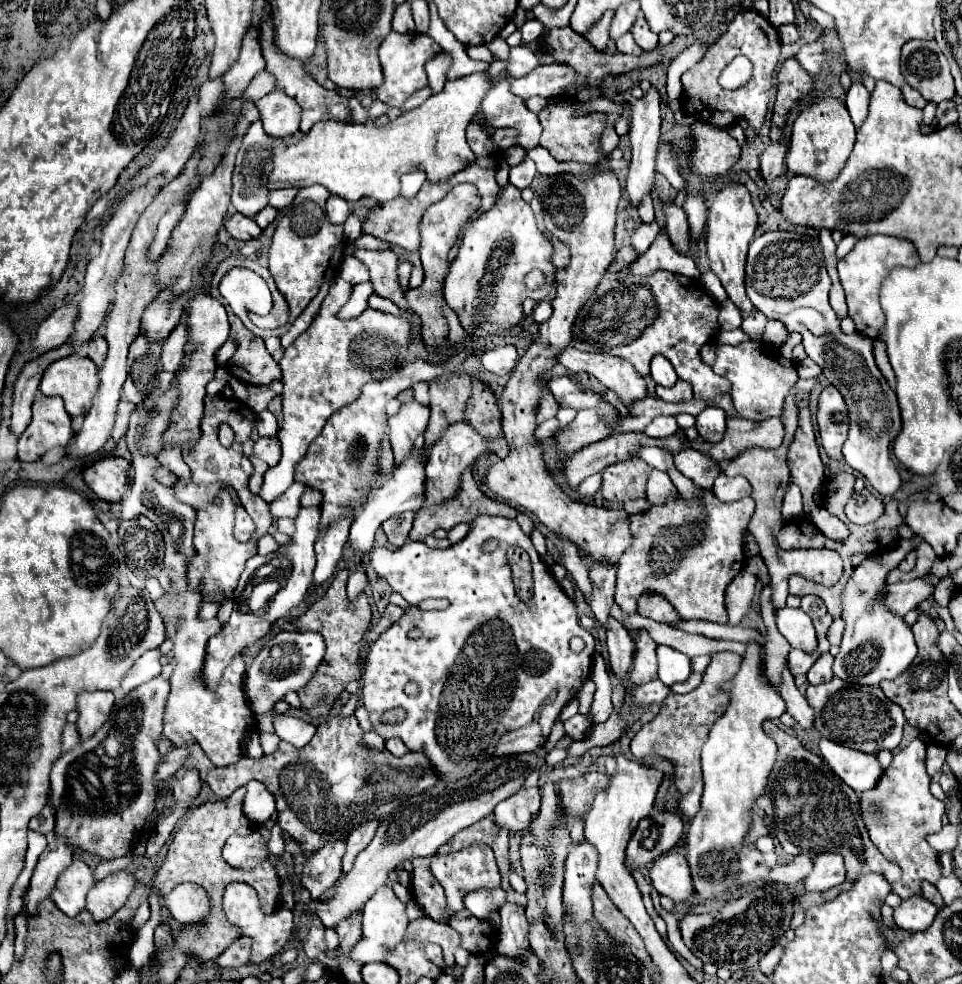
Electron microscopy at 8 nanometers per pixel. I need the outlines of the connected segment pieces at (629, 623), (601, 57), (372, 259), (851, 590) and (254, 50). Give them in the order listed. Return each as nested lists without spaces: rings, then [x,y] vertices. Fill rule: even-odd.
[[[630,615],[626,617],[626,621],[622,623],[625,627],[636,629],[646,629],[650,633],[650,637],[656,643],[664,643],[676,651],[682,651],[688,657],[696,657],[696,655],[710,655],[716,651],[734,651],[738,655],[744,655],[746,645],[744,643],[736,643],[736,641],[716,641],[716,639],[708,639],[704,635],[692,635],[680,629],[674,629],[670,625],[660,625],[652,619],[646,619],[642,615]]]
[[[564,27],[564,29],[548,29],[548,31],[544,33],[544,39],[546,39],[548,49],[552,51],[556,63],[572,65],[572,67],[578,71],[578,81],[588,79],[592,85],[600,85],[600,81],[602,81],[606,75],[610,75],[610,73],[612,73],[612,75],[620,75],[620,73],[628,73],[628,71],[634,71],[634,69],[640,69],[640,67],[656,65],[662,58],[662,52],[667,48],[667,46],[659,46],[659,51],[648,51],[648,53],[642,53],[640,57],[628,57],[628,55],[622,55],[622,53],[610,55],[610,53],[604,53],[604,51],[596,51],[596,49],[586,41],[586,37],[580,37],[578,33],[572,33],[570,27]]]
[[[358,249],[354,253],[366,267],[368,267],[370,281],[374,285],[374,291],[386,299],[390,299],[398,309],[412,311],[406,301],[406,291],[400,287],[398,281],[398,255],[394,251],[364,251]]]
[[[914,535],[914,539],[900,541],[894,551],[884,553],[882,559],[864,561],[850,577],[842,593],[842,619],[846,621],[846,631],[840,643],[840,653],[834,659],[834,675],[852,685],[878,685],[884,679],[900,677],[916,657],[916,643],[912,629],[900,619],[888,613],[880,599],[886,589],[886,575],[906,557],[908,551],[916,549],[924,539]]]
[[[258,25],[250,27],[250,31],[244,37],[238,61],[222,77],[222,81],[224,81],[224,93],[222,93],[222,97],[226,97],[226,99],[244,97],[244,91],[250,85],[250,81],[254,79],[254,75],[264,69],[266,61],[262,57],[262,49],[260,49],[258,37],[260,37]]]

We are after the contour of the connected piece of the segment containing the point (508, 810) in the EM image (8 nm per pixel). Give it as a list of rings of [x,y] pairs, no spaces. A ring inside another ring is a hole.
[[[538,787],[520,789],[520,793],[508,797],[494,809],[494,821],[498,827],[516,833],[526,829],[540,811],[540,793]]]

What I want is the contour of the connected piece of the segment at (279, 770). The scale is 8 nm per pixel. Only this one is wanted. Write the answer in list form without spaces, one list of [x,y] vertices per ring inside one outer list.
[[[354,715],[346,719],[332,717],[318,725],[316,735],[302,749],[280,741],[276,753],[260,759],[242,757],[236,765],[228,767],[214,767],[204,757],[200,745],[188,743],[186,747],[192,757],[188,757],[186,767],[196,769],[200,779],[222,799],[230,797],[238,787],[252,779],[262,781],[276,797],[278,825],[300,843],[304,857],[310,859],[326,843],[346,839],[362,821],[384,819],[402,801],[426,791],[438,781],[430,761],[422,753],[408,751],[404,757],[394,757],[388,749],[376,751],[364,745],[362,735]]]

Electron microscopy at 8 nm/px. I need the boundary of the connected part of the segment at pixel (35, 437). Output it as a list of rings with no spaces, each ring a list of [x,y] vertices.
[[[36,395],[32,405],[32,421],[18,439],[18,459],[36,461],[54,447],[64,447],[74,437],[72,419],[68,417],[60,397]]]

